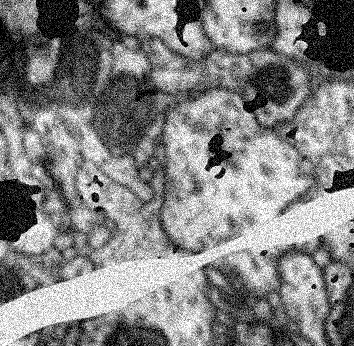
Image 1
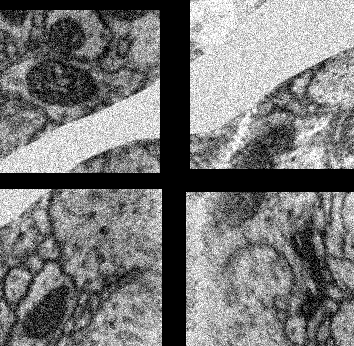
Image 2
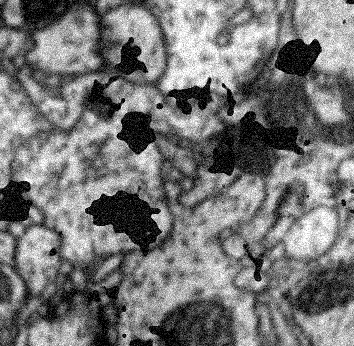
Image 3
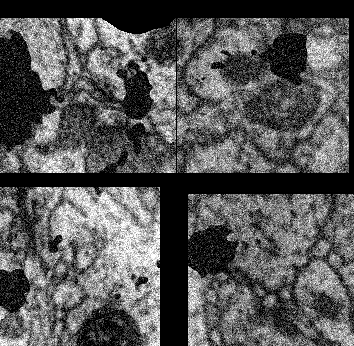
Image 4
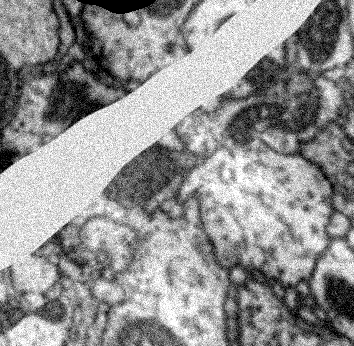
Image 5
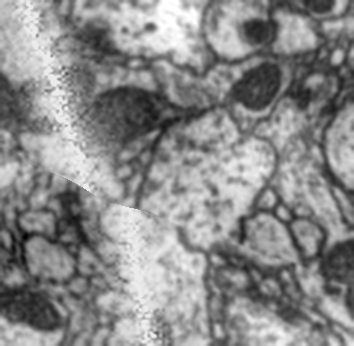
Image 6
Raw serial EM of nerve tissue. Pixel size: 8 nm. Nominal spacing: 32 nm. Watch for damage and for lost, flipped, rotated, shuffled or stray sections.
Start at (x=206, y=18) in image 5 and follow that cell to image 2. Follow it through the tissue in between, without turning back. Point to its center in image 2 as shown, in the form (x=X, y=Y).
(x=72, y=27)

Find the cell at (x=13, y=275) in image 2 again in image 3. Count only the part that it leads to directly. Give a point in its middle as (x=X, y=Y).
(x=0, y=245)

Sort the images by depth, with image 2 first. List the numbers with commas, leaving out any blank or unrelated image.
2, 5, 4, 6, 1, 3

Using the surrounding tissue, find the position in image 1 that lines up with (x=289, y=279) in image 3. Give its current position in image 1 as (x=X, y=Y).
(x=39, y=272)

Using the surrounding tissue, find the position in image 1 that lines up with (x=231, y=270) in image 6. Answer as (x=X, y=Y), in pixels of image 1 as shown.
(x=229, y=290)

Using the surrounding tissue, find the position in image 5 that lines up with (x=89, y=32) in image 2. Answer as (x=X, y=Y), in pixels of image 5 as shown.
(x=208, y=26)

